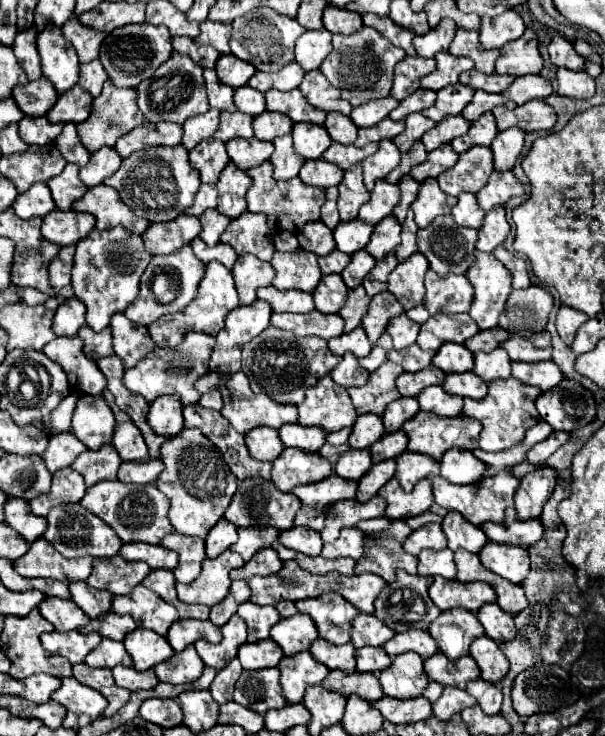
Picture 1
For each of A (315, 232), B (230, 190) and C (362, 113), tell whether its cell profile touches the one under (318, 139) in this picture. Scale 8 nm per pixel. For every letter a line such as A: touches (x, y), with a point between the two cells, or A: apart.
A: apart
B: apart
C: apart

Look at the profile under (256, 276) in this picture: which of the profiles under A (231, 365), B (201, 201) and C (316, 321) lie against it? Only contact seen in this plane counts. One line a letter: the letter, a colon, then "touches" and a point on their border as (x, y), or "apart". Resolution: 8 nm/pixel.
A: touches (249, 303)
B: apart
C: apart

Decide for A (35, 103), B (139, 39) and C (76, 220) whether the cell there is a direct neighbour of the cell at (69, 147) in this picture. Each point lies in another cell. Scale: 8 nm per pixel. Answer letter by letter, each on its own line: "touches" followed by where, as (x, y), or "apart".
A: apart
B: apart
C: apart

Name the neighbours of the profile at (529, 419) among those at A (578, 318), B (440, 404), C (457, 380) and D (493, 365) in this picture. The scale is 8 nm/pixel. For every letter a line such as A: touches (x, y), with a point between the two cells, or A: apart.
A: apart
B: touches (462, 406)
C: touches (480, 398)
D: touches (500, 378)

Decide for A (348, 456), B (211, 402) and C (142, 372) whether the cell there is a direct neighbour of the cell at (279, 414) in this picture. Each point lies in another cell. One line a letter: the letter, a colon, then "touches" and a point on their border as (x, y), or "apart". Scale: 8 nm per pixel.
A: apart
B: touches (220, 395)
C: touches (197, 379)

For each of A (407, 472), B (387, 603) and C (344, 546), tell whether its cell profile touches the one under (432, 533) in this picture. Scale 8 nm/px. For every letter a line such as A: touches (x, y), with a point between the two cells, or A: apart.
A: apart
B: apart
C: apart

